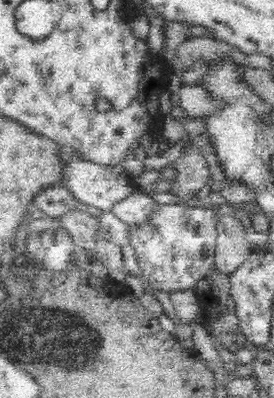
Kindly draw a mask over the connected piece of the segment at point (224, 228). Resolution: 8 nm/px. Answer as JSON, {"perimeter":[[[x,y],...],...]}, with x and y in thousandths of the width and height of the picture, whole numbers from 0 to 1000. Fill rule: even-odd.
{"perimeter":[[[839,538],[810,540],[792,558],[792,621],[781,668],[818,688],[839,691],[923,636],[923,618],[901,585],[861,570]]]}

